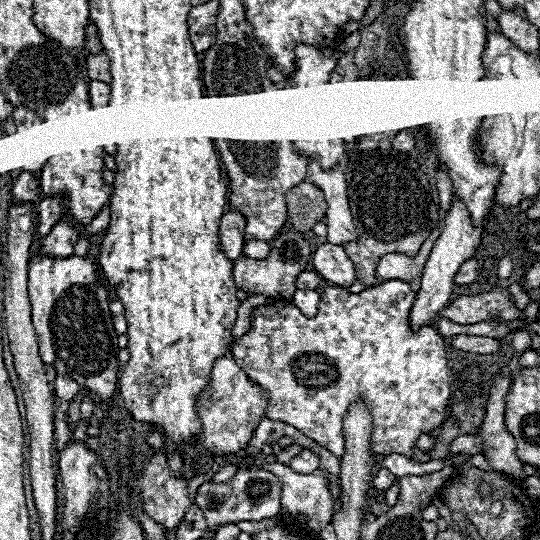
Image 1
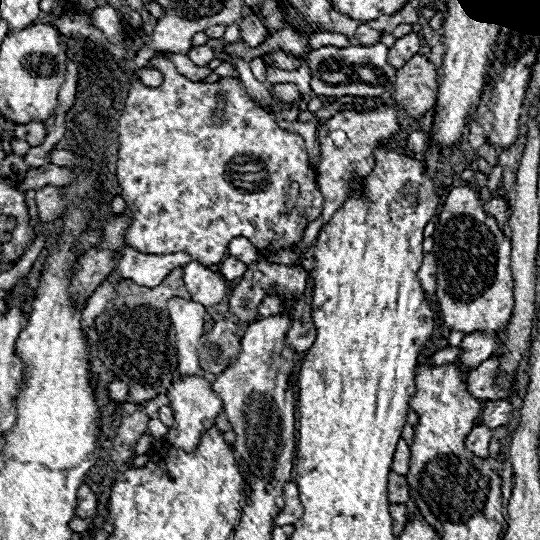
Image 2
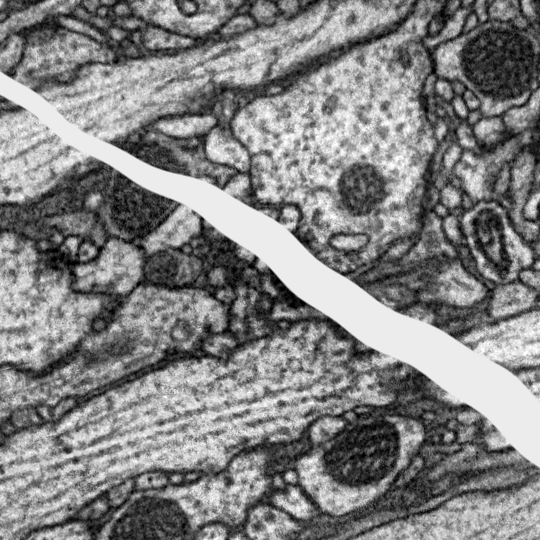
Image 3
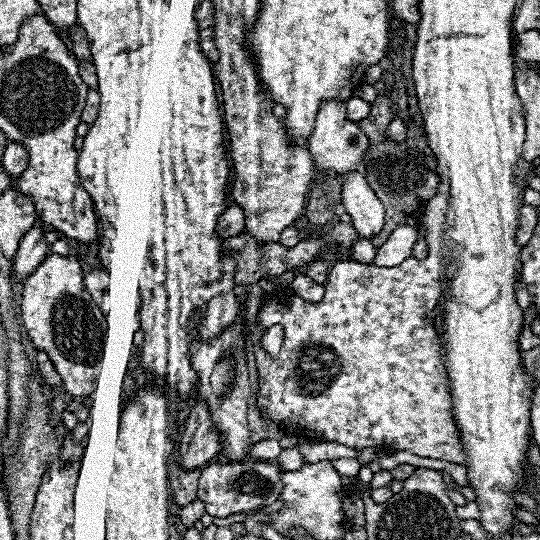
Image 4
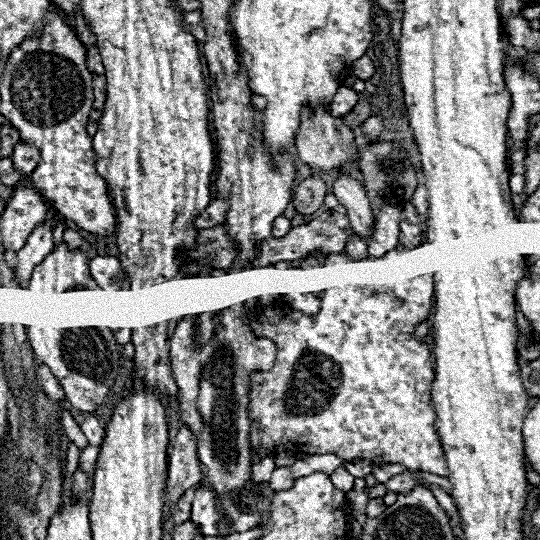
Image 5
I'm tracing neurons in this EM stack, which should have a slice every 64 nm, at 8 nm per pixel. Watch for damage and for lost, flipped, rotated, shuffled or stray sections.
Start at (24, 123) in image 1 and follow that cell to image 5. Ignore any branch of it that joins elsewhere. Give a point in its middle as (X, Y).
(26, 159)

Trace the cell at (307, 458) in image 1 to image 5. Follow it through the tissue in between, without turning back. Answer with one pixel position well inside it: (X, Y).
(281, 480)

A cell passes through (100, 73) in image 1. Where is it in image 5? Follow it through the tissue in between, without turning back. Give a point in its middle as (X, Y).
(94, 61)

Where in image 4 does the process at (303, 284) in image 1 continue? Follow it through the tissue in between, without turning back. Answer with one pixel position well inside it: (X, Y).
(319, 272)

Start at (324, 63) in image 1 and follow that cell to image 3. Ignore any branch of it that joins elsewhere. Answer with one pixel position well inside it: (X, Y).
(118, 267)

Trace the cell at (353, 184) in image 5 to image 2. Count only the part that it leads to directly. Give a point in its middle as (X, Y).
(188, 316)

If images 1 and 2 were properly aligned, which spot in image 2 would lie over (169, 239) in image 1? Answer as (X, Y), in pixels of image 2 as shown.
(362, 335)

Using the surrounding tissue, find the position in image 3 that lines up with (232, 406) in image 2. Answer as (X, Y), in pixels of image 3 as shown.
(122, 312)

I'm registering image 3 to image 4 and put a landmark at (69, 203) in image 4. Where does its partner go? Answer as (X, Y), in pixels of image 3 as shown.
(248, 473)

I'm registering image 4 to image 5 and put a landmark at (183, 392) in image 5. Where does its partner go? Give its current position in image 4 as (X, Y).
(196, 373)

